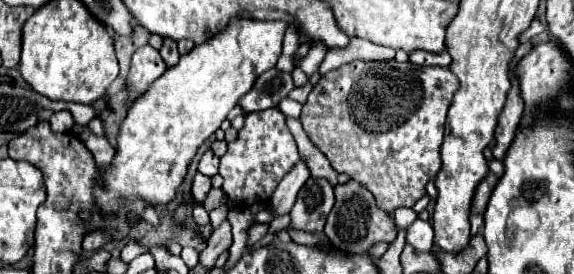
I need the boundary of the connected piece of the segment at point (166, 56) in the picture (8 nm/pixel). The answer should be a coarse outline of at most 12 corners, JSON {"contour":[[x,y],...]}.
{"contour":[[171,38],[163,40],[161,56],[169,68],[181,58],[177,42]]}

